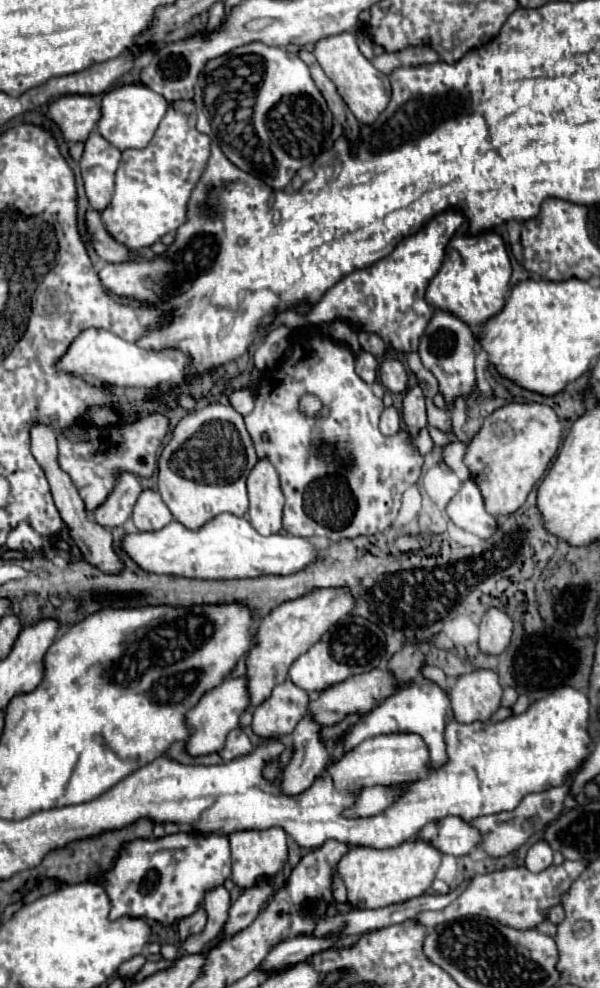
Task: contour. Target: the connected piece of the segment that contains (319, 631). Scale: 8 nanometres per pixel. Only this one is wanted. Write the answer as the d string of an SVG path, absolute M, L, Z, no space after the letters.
M324 588L314 590L298 600L284 602L266 614L254 628L254 646L246 654L246 684L250 706L260 706L272 692L276 684L282 684L288 678L290 664L304 654L312 644L316 644L322 634L334 626L338 620L350 614L354 600L346 588Z

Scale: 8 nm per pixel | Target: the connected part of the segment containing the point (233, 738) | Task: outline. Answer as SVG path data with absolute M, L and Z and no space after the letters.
M234 728L226 738L226 746L218 754L224 762L230 762L234 758L240 758L242 754L250 754L250 750L254 750L250 738L244 734L242 728Z

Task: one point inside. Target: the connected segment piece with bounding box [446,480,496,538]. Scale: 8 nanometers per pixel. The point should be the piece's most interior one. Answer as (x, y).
(466, 510)

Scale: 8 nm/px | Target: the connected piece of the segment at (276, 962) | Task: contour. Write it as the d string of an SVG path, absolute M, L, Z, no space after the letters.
M296 936L296 938L284 940L270 950L266 960L262 962L262 968L276 970L276 968L282 968L288 964L308 960L314 954L330 948L334 942L336 942L336 938L312 938L312 936Z

